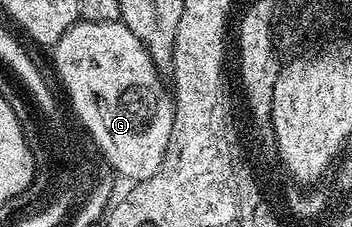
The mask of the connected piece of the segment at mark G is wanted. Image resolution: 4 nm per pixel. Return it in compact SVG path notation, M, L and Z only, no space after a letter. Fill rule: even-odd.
M78 20L76 25L63 34L52 46L53 65L61 76L61 85L69 92L69 101L77 112L76 120L88 133L94 146L109 160L109 165L121 177L130 177L136 183L143 179L151 179L155 171L159 171L159 163L163 163L163 155L167 151L167 139L171 139L171 123L173 122L173 98L170 86L163 78L151 55L125 26L122 20L115 23L91 23Z

